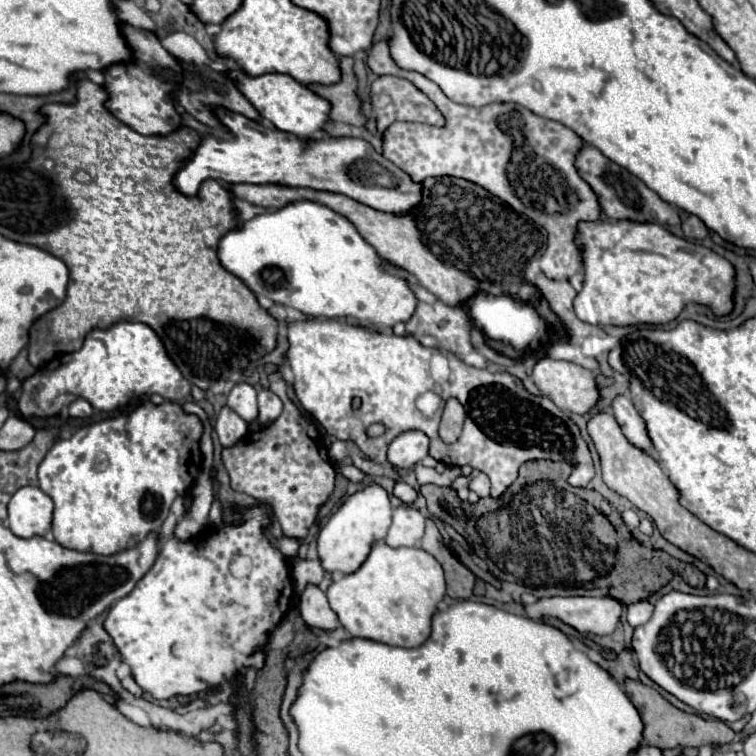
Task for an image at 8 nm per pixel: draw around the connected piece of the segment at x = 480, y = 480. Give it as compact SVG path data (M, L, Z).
M479 473L469 481L469 489L475 491L479 497L489 497L489 477L485 473Z

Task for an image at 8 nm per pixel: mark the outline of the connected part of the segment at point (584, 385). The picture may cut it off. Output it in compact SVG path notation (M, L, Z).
M541 357L533 367L531 379L539 387L541 395L549 397L561 411L587 413L599 401L595 373L581 367L581 365L575 365L571 361L555 361L555 359L549 359L549 357Z

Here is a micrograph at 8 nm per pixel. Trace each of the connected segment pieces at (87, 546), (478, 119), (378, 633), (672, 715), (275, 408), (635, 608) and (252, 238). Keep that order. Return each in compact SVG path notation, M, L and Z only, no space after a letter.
M143 403L135 411L81 427L73 437L57 441L39 465L39 489L53 501L51 533L67 549L99 555L119 553L119 543L135 545L147 533L159 531L175 497L191 489L201 467L199 439L203 425L195 415L183 413L181 405Z
M387 41L373 43L367 65L377 75L395 75L411 81L445 117L443 127L403 121L391 123L381 135L383 157L403 169L415 183L425 177L453 175L481 185L547 229L549 241L539 265L549 279L567 279L575 271L581 271L581 253L575 245L577 223L599 219L601 207L593 189L575 169L575 155L583 141L569 127L539 117L515 103L491 103L485 107L459 105L447 99L433 81L415 71L399 69L389 55Z
M375 543L367 561L349 575L335 575L333 583L327 589L327 599L331 609L337 613L339 623L353 635L363 639L373 639L397 647L419 647L427 641L431 633L431 617L437 611L437 603L445 595L445 577L441 565L427 551L417 547L399 547L391 549L389 545Z
M625 679L623 687L625 687L625 693L629 695L629 699L633 701L633 705L637 707L641 721L645 725L639 747L645 747L645 745L653 745L653 747L661 747L661 749L677 747L677 745L703 747L703 745L711 745L711 743L723 745L723 743L729 743L735 739L735 733L725 723L721 723L717 719L701 719L697 715L685 713L685 711L673 707L667 699L663 699L653 687L647 687L633 679Z
M261 389L259 391L259 419L257 419L257 423L251 423L249 429L255 431L255 429L259 429L259 425L263 425L267 421L275 421L275 417L279 417L281 409L283 409L281 399L275 393L271 393L269 389Z
M639 601L633 605L627 605L627 623L631 627L639 627L649 621L651 613L653 613L653 605L649 601Z
M293 201L277 211L255 215L219 239L217 255L221 265L239 277L255 295L265 295L275 303L293 307L311 317L357 317L373 325L393 327L399 321L407 321L417 305L407 281L397 275L401 269L381 269L379 255L363 241L357 229L343 215L313 201Z

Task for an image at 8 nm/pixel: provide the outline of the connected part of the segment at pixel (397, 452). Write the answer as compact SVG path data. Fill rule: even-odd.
M407 431L389 443L387 459L401 469L413 469L429 453L429 437L423 431Z

